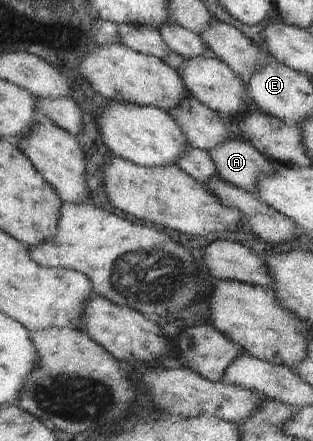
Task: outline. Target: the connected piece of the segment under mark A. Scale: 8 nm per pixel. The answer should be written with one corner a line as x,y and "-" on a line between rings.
237,137
220,141
215,147
207,150
207,154
213,160
215,174
218,178
245,191
251,192
260,175
274,172
274,162
267,159
255,148
252,148
250,143
242,141

